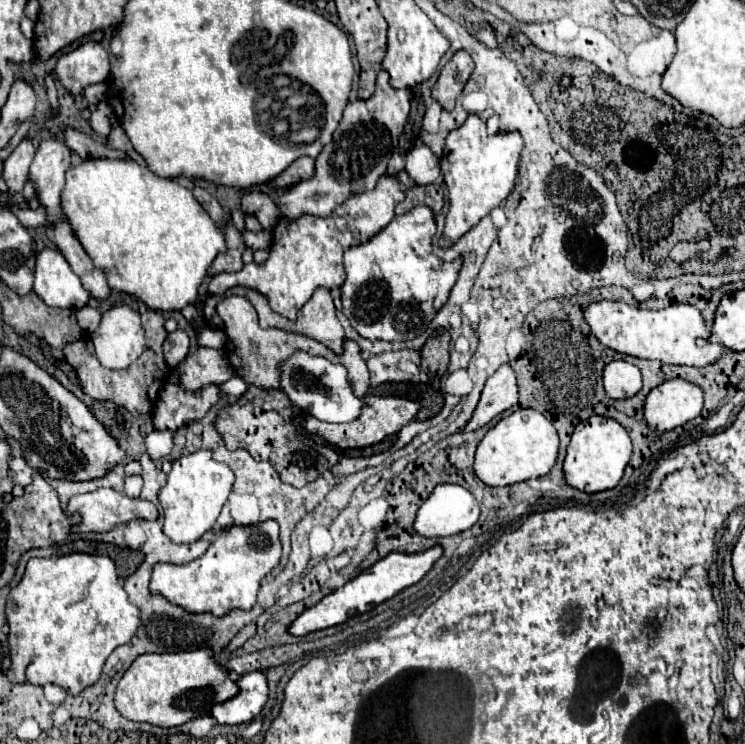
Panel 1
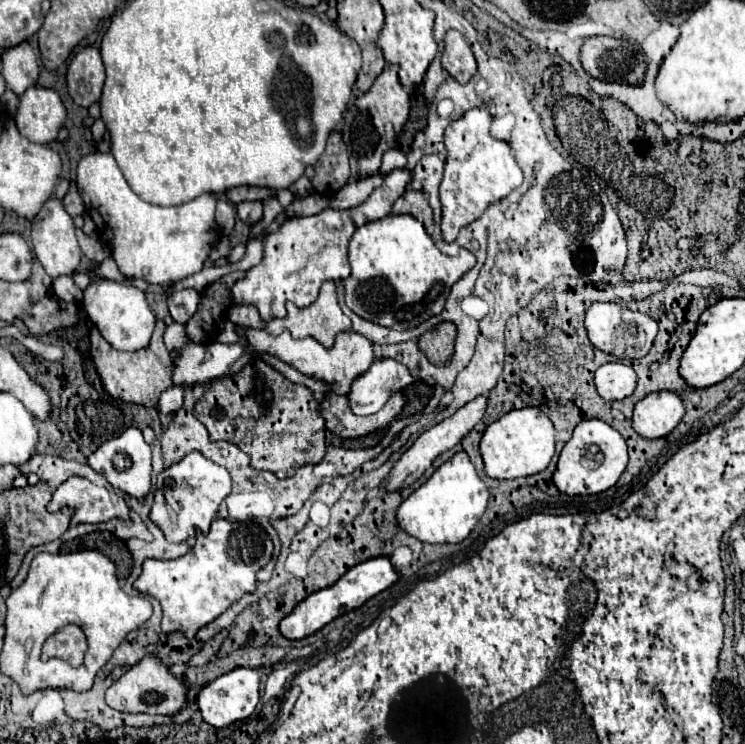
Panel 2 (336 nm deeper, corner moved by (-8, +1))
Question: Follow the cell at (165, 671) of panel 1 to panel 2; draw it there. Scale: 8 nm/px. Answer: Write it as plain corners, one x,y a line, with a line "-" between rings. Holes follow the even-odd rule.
154,654
144,656
128,672
124,672
108,690
106,704
118,712
146,712
146,714
176,714
186,704
188,686
176,678

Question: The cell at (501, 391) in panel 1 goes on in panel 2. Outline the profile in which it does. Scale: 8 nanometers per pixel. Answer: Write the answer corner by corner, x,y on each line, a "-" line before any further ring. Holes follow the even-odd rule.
480,396
480,398
472,400
472,402
468,402
466,406
462,406
462,408
460,408
456,414
452,414
450,418
446,418
446,420
438,422
436,426
432,426
430,430
422,432
422,434
416,438
416,442
414,442
414,444
398,458
398,462
392,466
392,470
390,470
390,474
388,474
386,482
384,482
384,490
386,490
386,492
390,492
390,490
400,490
400,488
404,488
404,486
410,486
414,480
418,480
418,478
424,474
424,470
432,466
432,460
434,460
436,456
440,456
442,452
454,448
454,446
472,430
472,426
482,420
486,402
488,402
488,398
486,398
486,396

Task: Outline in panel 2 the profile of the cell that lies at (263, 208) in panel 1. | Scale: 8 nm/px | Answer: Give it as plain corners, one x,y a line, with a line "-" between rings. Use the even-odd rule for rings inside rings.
240,202
236,206
236,212
242,222
256,224
262,218
262,202

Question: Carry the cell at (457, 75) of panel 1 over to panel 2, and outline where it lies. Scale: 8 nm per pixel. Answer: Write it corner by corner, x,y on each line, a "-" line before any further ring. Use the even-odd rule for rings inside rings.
448,30
444,36
442,68
448,70
460,84
466,84
476,74
474,54
458,30

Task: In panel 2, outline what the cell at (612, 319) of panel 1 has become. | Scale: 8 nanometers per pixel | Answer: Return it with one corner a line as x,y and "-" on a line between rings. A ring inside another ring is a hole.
596,302
586,312
586,330
588,330
590,342
598,350
608,352
608,354
622,358
622,360
634,360
634,358
642,358
650,352
652,340
658,334
658,324
642,312
634,312
634,310
622,308
618,304

